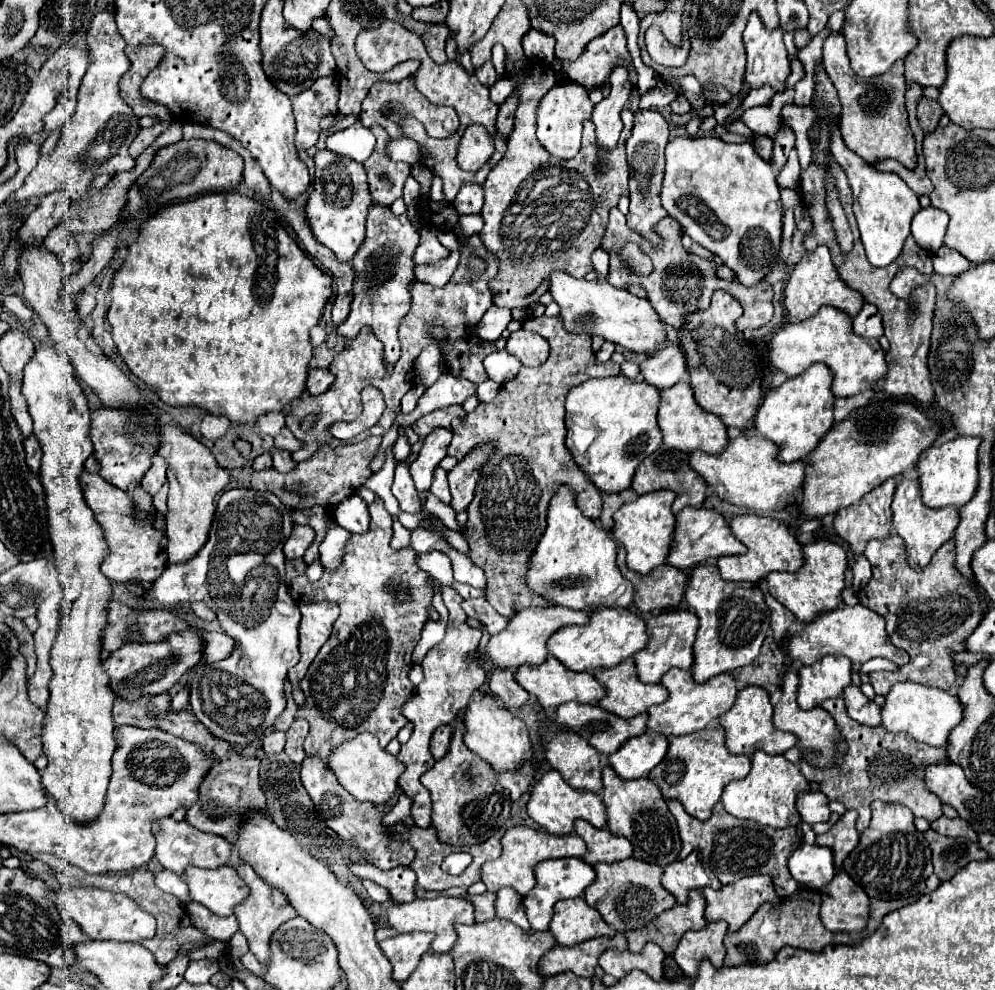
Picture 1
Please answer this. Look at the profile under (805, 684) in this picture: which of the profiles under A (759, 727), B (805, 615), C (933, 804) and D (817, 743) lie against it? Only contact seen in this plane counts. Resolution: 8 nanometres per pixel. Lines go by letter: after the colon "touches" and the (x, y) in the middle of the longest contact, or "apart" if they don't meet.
A: apart
B: apart
C: touches (829, 698)
D: touches (797, 694)

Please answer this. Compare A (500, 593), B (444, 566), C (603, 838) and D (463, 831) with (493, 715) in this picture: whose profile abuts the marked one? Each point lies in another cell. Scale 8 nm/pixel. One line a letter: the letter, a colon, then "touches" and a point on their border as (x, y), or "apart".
A: apart
B: apart
C: apart
D: touches (471, 750)

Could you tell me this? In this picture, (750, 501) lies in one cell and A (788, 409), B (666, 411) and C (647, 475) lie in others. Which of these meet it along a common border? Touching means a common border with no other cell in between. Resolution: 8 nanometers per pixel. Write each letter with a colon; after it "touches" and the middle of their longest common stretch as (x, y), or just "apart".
A: touches (779, 449)
B: touches (711, 453)
C: touches (696, 471)

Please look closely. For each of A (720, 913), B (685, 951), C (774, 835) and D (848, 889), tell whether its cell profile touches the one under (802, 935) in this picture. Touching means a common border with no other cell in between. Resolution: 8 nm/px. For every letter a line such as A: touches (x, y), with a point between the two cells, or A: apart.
A: touches (754, 913)
B: touches (725, 949)
C: touches (790, 896)
D: touches (822, 921)

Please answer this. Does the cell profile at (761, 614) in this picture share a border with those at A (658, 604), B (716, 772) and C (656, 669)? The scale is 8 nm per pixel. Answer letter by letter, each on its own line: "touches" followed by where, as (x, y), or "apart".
A: touches (685, 589)
B: apart
C: touches (696, 633)

